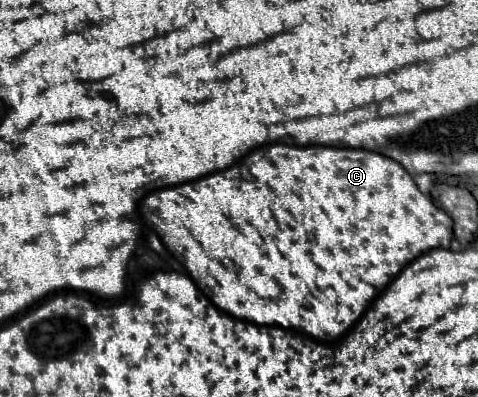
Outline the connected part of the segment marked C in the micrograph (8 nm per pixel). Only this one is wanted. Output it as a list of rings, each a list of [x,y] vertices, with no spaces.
[[[281,143],[259,147],[257,151],[245,155],[245,159],[237,161],[233,167],[225,171],[201,177],[191,183],[149,193],[141,203],[141,213],[145,221],[157,231],[163,245],[173,253],[173,257],[185,265],[197,287],[201,287],[201,291],[205,291],[205,295],[209,295],[209,299],[221,311],[225,311],[235,319],[243,319],[257,325],[297,329],[323,343],[331,343],[333,339],[343,337],[361,319],[365,309],[369,309],[373,299],[387,287],[387,279],[393,279],[409,261],[437,247],[449,249],[449,243],[453,239],[453,221],[449,219],[449,215],[437,209],[429,195],[417,189],[413,177],[397,161],[375,151],[347,149],[347,147],[323,147],[323,145],[291,147]]]

